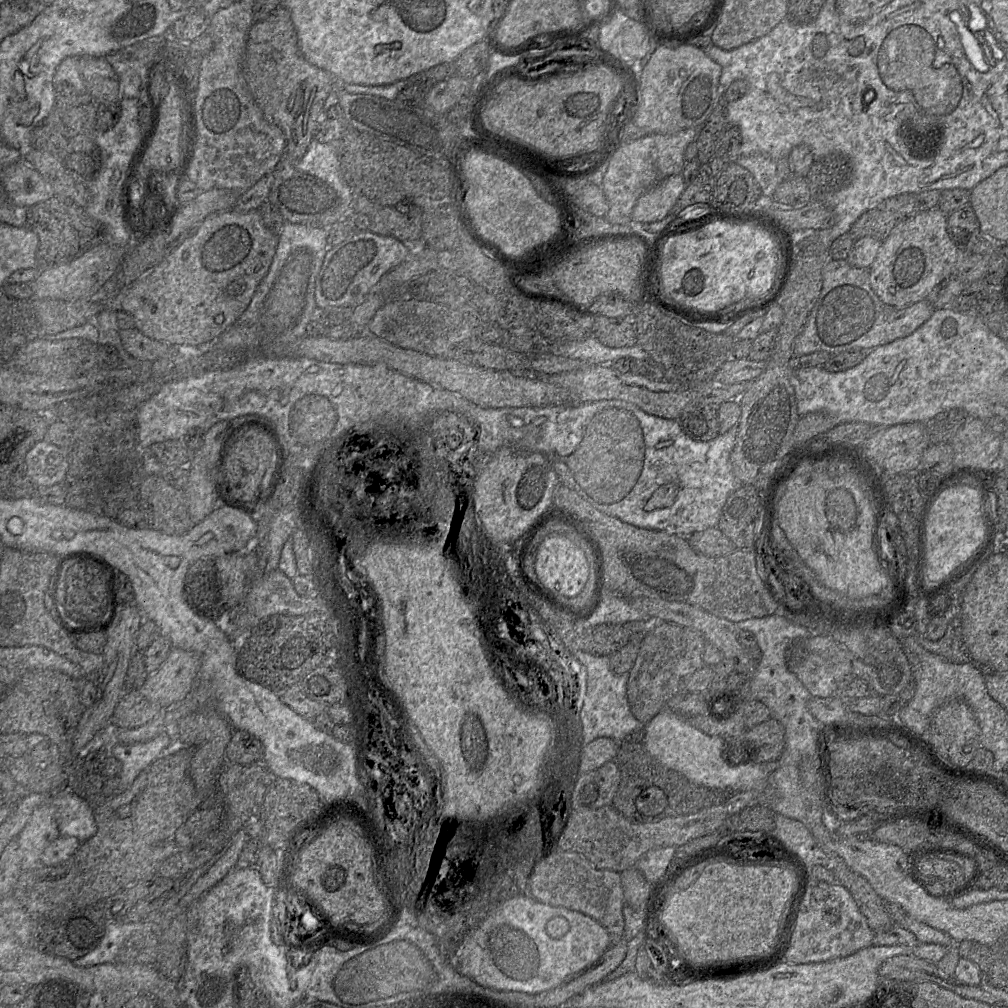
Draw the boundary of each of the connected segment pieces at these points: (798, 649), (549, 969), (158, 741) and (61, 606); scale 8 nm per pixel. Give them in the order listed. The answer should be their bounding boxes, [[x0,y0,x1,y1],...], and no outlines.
[[785,635,853,698],[454,894,609,993],[107,733,171,792],[57,555,113,631]]

